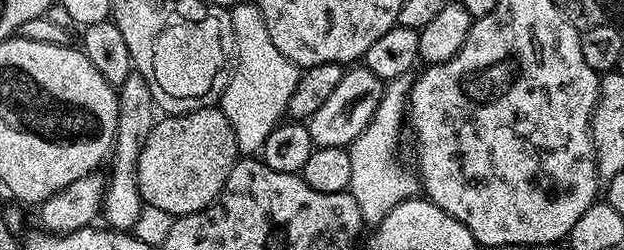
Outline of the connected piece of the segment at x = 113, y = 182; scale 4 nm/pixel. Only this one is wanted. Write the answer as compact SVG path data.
M132 72L125 76L125 80L117 88L119 96L119 111L117 112L117 128L115 129L115 142L111 145L109 166L111 171L105 174L105 189L103 192L103 208L101 218L110 229L127 232L134 227L140 210L145 203L139 197L137 184L137 160L141 156L141 148L154 128L157 121L157 107L145 80Z

